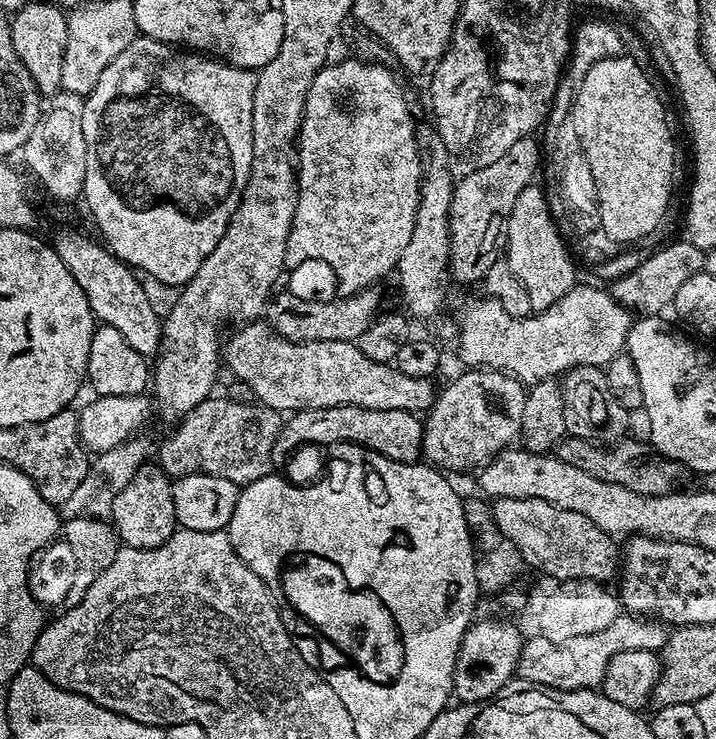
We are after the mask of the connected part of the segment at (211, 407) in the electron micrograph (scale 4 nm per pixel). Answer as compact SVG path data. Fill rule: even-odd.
M227 398L216 399L203 400L198 406L194 406L194 410L185 412L179 417L180 425L160 444L158 463L161 470L170 478L189 476L190 474L214 474L214 478L227 478L229 482L241 486L250 482L258 482L258 478L273 475L272 451L280 433L281 413L259 402L243 404Z

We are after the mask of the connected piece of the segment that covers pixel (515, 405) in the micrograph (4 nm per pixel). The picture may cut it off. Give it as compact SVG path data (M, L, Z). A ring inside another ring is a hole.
M492 368L464 370L457 380L452 380L445 388L439 389L436 400L423 417L423 459L448 474L468 472L471 468L479 469L517 439L527 397L525 385L512 376L507 376L505 372L496 372Z

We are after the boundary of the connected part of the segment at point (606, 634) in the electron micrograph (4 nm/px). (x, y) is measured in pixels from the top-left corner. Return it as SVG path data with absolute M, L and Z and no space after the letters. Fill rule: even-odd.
M622 612L606 629L593 634L568 638L566 642L550 642L539 634L530 635L523 641L515 675L524 679L528 686L572 690L597 689L603 685L606 667L611 658L625 650L650 649L659 651L668 640L667 627L653 617L635 616Z

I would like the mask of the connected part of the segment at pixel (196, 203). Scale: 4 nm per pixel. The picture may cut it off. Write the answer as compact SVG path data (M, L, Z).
M137 35L134 42L114 58L97 85L84 96L82 110L82 138L86 138L86 182L84 183L83 203L88 203L88 212L96 223L99 239L109 252L113 252L122 263L145 277L153 276L160 284L187 284L194 274L198 274L198 266L218 246L222 234L232 221L232 215L240 204L240 196L250 174L252 165L252 115L254 114L254 90L256 89L256 72L250 68L236 68L226 64L219 58L208 54L197 54L192 50L181 50L171 43L156 41L152 37Z

